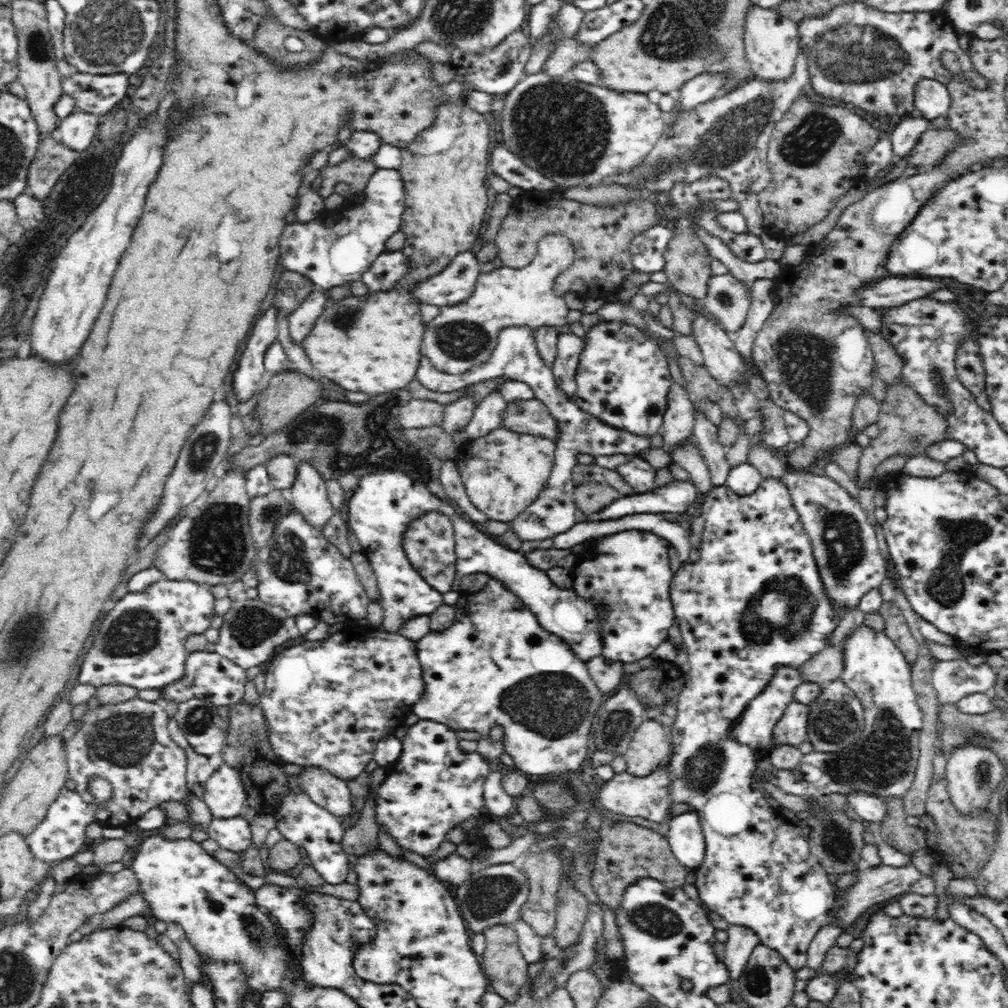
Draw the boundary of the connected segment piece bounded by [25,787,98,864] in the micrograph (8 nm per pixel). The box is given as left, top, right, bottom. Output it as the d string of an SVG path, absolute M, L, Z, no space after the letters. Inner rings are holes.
M62 788L56 800L48 807L44 820L34 829L34 832L25 836L31 853L40 861L51 864L70 859L72 855L80 852L82 846L84 846L86 826L90 822L98 822L95 818L95 812L96 806L84 802L74 789Z

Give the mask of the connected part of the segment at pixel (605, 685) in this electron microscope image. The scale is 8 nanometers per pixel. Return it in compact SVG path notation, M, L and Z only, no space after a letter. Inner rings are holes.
M602 654L585 663L591 679L604 694L612 694L617 690L616 687L624 682L623 662L606 658Z

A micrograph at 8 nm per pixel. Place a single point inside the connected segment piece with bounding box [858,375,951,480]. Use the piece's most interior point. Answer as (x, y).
(907, 425)

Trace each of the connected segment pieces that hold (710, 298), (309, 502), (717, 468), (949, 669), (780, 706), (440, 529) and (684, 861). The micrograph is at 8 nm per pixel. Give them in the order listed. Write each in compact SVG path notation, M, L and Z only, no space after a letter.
M731 273L711 275L707 284L708 294L702 301L708 313L719 320L731 335L742 328L751 303L750 288Z
M298 461L297 479L292 491L292 507L311 526L322 528L334 516L323 476L306 461Z
M695 413L692 442L698 445L714 486L724 486L731 466L726 460L727 447L718 441L718 427L706 415Z
M966 659L936 661L932 680L941 704L952 704L978 692L991 692L996 680L995 669L985 662L972 665Z
M780 668L775 676L771 678L767 688L756 698L751 699L750 704L738 719L738 724L734 726L733 737L738 742L751 747L755 754L759 756L762 750L773 748L773 730L776 723L782 718L786 707L793 701L794 691L806 681L799 668Z
M432 512L421 516L411 523L403 538L403 550L407 560L430 585L437 591L445 593L451 590L455 578L455 537L452 522L446 514Z
M696 811L676 815L669 822L667 841L680 864L695 870L705 857L705 836Z

